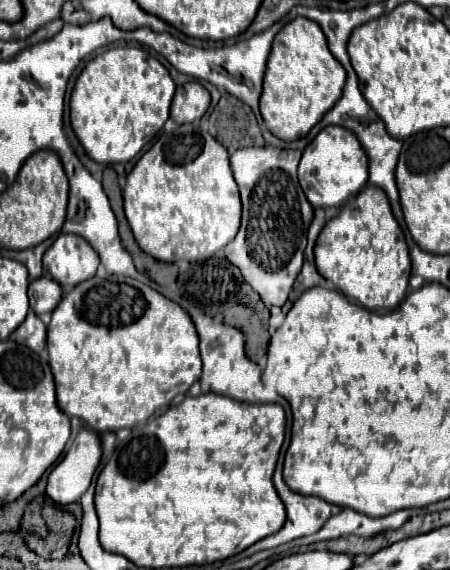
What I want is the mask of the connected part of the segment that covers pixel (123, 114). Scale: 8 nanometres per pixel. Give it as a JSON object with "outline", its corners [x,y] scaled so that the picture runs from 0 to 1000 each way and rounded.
{"outline":[[[264,82],[216,96],[180,125],[158,163],[158,223],[216,286],[282,286],[331,251],[376,209],[389,146],[376,125],[327,89]]]}

